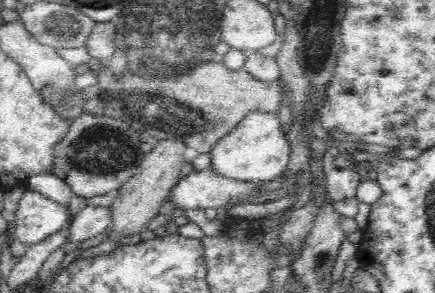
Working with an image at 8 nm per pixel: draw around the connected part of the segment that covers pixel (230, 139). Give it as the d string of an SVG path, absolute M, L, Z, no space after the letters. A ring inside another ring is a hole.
M256 112L245 117L231 133L224 135L210 149L211 170L228 179L241 182L270 181L287 170L290 159L288 136L281 130L279 118L273 114Z

